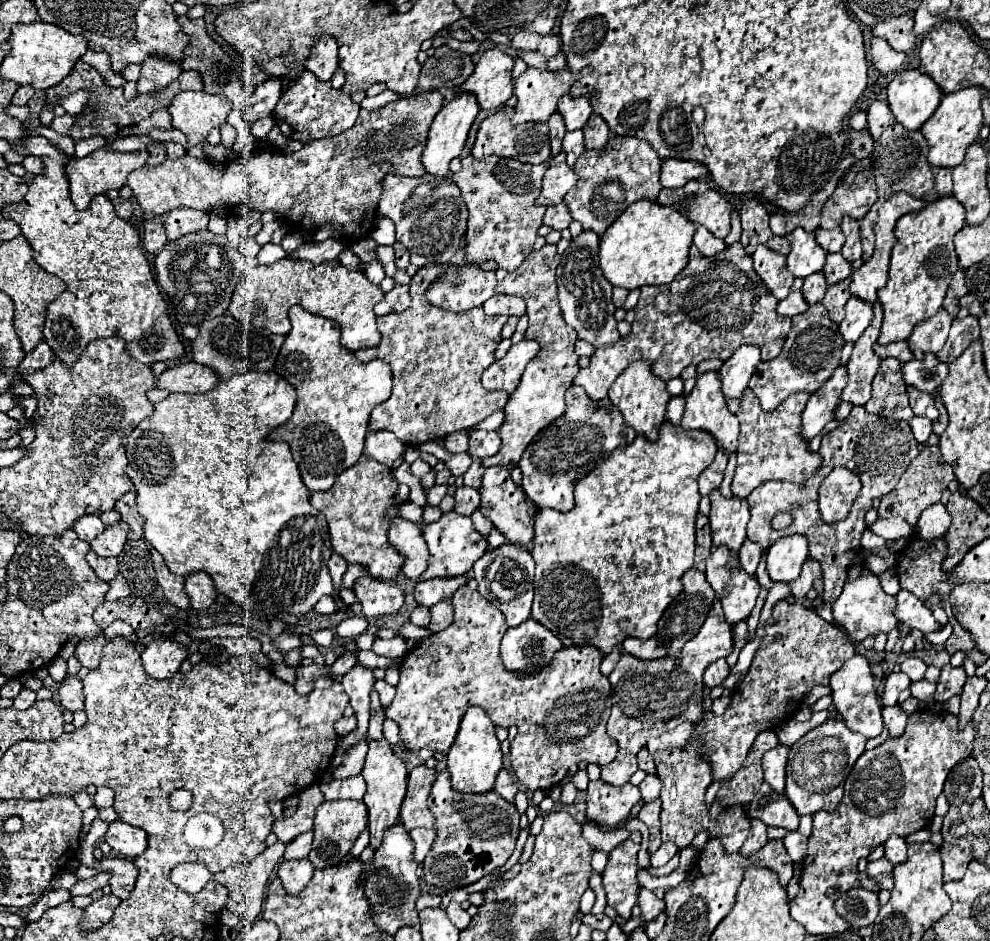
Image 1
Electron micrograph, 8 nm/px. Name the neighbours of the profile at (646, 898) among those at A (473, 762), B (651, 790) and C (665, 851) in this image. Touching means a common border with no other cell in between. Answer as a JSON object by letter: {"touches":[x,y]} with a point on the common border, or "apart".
{"A":"apart","B":"apart","C":"apart"}

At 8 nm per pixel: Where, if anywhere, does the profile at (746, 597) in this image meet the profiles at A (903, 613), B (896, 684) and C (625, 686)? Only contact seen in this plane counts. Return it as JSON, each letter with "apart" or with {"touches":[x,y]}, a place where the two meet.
{"A":"apart","B":"apart","C":{"touches":[723,611]}}

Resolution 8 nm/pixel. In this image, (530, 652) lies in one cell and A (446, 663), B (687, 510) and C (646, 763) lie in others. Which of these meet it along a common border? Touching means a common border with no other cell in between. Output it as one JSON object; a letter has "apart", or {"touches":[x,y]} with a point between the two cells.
{"A":{"touches":[522,671]},"B":{"touches":[548,630]},"C":"apart"}

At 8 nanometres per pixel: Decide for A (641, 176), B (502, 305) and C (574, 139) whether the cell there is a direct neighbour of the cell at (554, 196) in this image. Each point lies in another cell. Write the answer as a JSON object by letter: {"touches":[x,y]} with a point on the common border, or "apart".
{"A":{"touches":[574,185]},"B":"apart","C":{"touches":[565,159]}}

